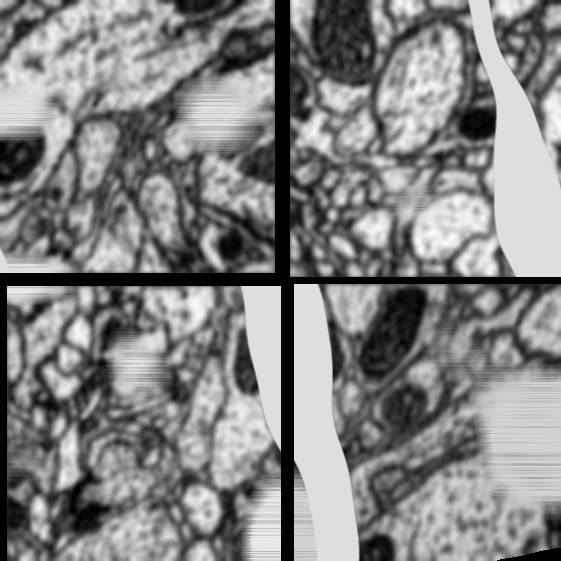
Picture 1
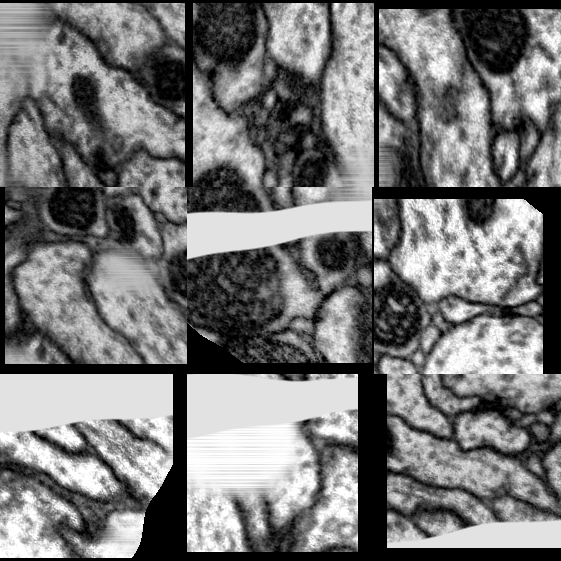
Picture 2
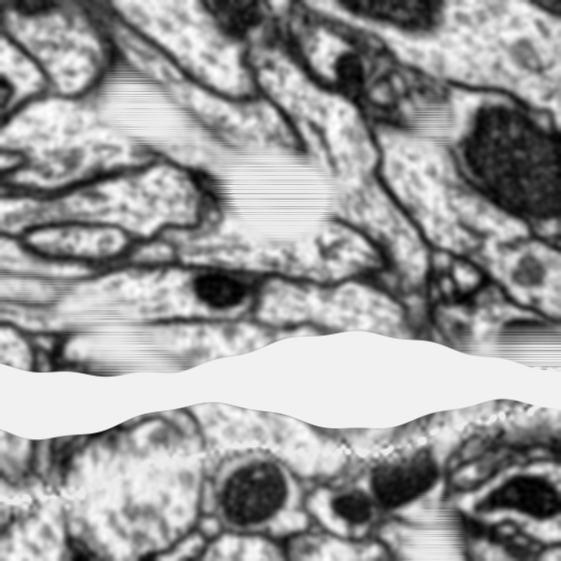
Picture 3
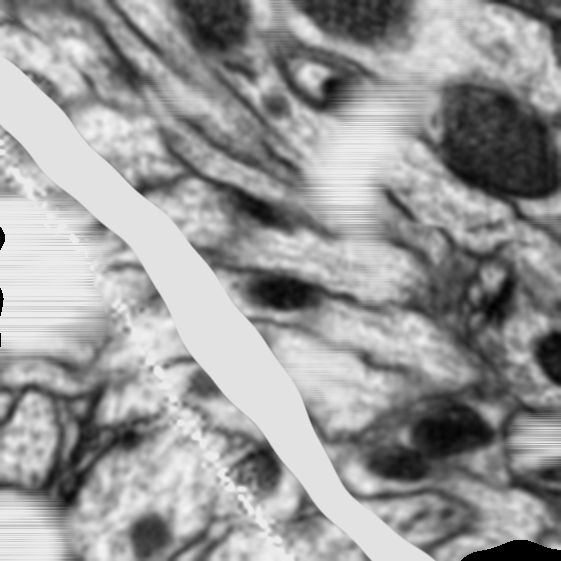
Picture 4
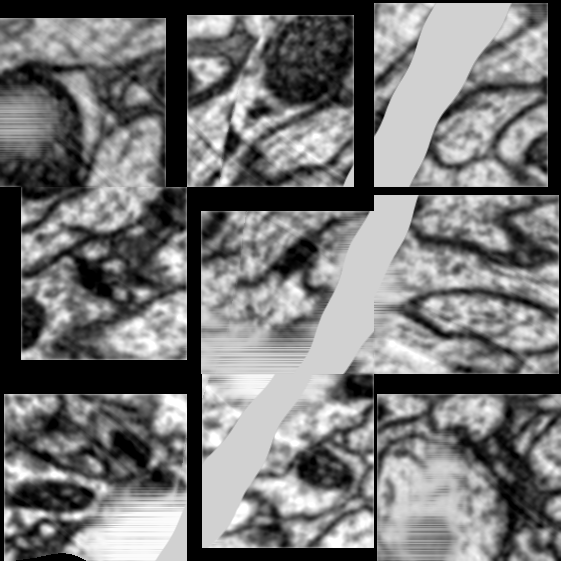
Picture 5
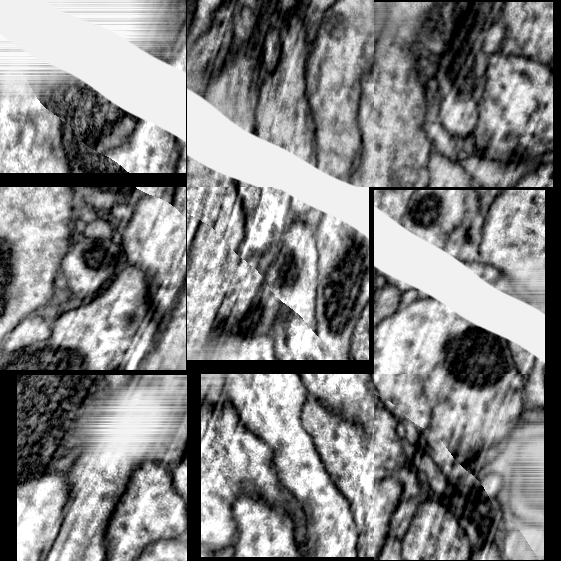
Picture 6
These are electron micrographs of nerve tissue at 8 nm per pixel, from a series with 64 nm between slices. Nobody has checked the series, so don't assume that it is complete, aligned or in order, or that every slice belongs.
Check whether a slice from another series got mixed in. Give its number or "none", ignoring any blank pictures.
1

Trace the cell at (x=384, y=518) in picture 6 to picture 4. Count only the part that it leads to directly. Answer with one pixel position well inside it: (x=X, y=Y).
(x=76, y=353)

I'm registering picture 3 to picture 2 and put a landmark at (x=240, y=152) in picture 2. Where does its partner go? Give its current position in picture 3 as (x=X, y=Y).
(x=426, y=63)

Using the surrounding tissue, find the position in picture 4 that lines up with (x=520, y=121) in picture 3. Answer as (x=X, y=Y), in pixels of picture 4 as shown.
(x=501, y=116)

